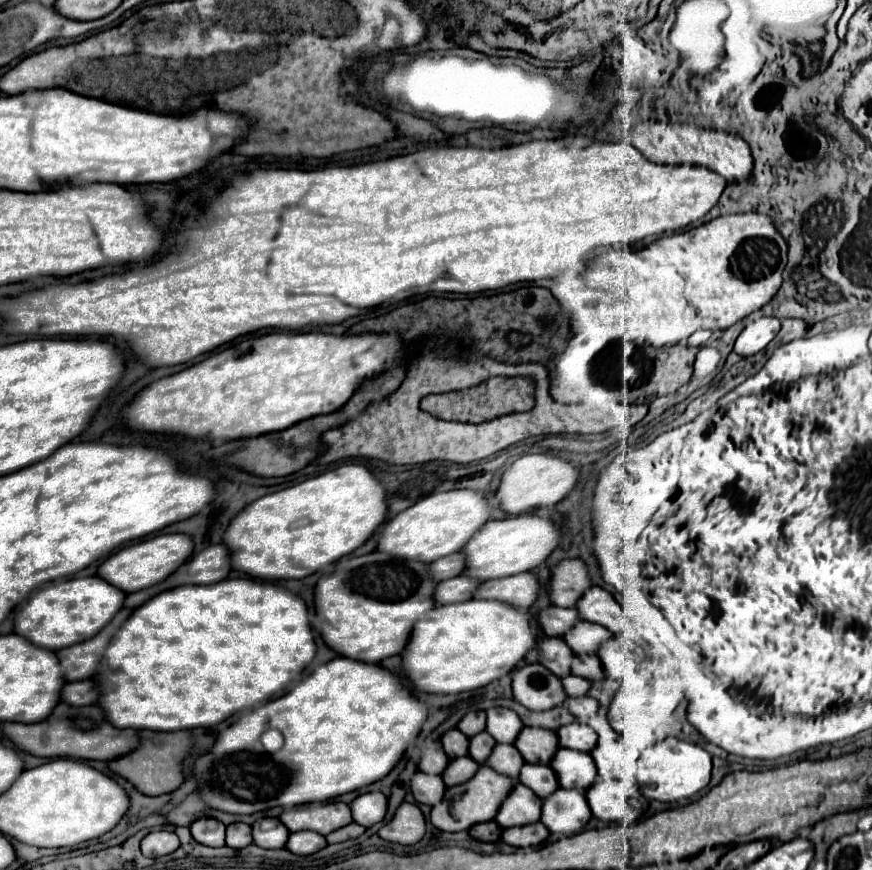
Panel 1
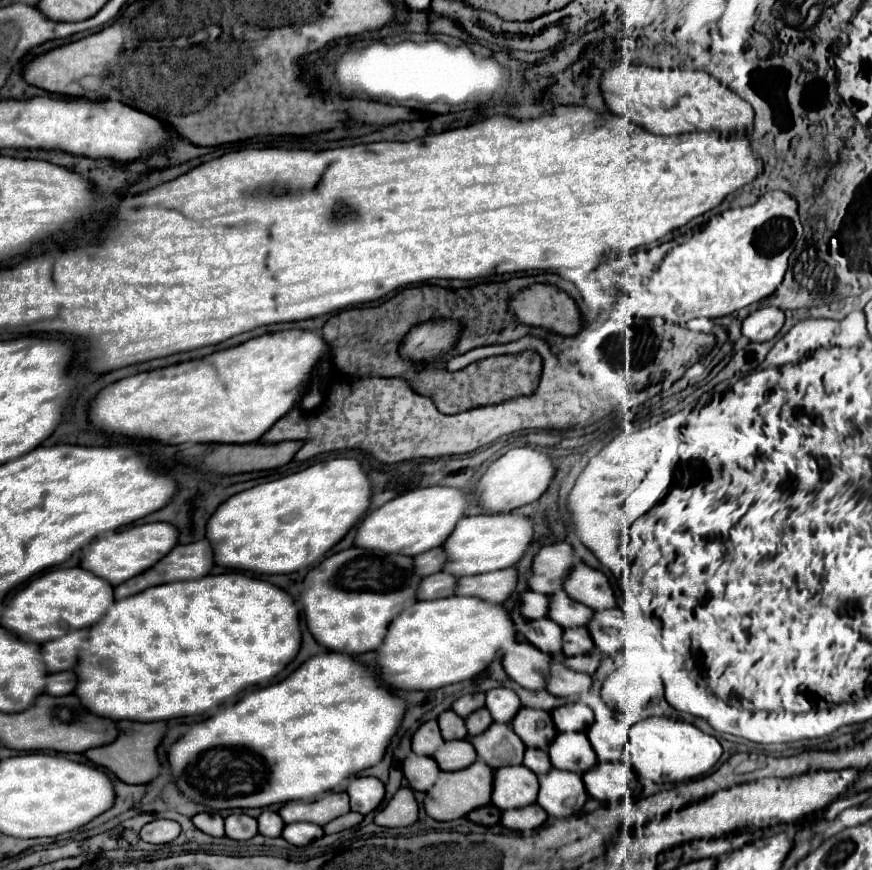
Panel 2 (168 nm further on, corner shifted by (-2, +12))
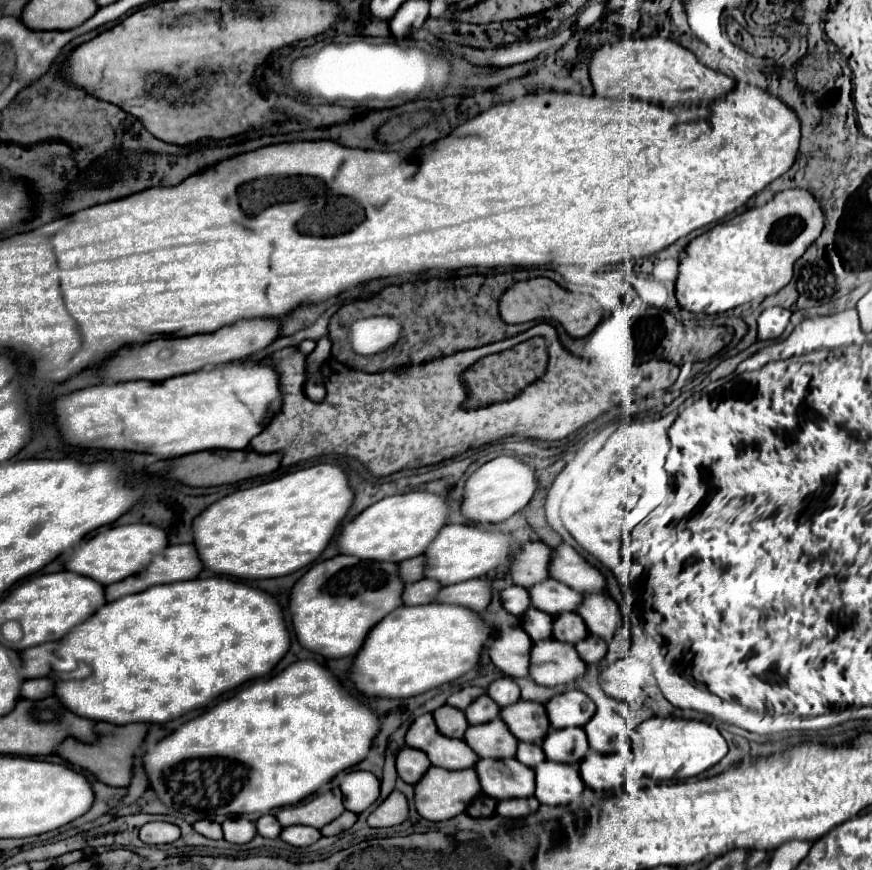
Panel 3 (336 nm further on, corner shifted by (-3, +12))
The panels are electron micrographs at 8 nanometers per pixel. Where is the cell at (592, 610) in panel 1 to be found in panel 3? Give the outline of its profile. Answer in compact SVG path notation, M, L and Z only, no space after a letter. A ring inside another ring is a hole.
M561 543L557 547L549 565L549 575L583 595L603 593L607 589L605 577L567 543Z

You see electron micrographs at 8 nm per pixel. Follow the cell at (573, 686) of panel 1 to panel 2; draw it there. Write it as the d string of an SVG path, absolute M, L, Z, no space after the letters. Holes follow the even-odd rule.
M592 651L592 653L580 655L580 657L566 657L564 663L566 663L566 667L570 667L574 671L582 671L582 673L592 675L600 665L600 653Z

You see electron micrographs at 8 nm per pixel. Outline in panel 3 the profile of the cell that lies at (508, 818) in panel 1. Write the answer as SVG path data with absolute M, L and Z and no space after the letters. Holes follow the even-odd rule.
M479 759L477 775L483 787L483 793L503 801L503 799L525 799L535 793L535 773L531 767L519 763L517 759L509 761L485 761Z

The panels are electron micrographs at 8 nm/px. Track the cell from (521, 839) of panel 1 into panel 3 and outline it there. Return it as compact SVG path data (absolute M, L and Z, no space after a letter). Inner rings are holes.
M529 797L529 799L513 799L513 801L499 801L497 803L497 813L501 817L509 817L509 819L529 817L537 809L539 809L539 801L535 797Z

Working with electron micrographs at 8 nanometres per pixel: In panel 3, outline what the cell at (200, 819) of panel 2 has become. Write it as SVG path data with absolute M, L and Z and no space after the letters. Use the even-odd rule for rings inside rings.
M201 819L201 821L195 821L193 823L193 829L209 839L223 839L223 831L221 831L221 825L215 823L215 821L209 821L209 819Z

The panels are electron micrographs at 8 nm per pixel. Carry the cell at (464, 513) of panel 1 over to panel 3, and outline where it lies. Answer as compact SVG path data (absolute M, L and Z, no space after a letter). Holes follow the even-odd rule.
M411 491L405 495L393 495L377 501L347 523L339 535L339 553L349 553L361 559L373 561L393 561L401 563L405 559L423 555L427 545L437 537L437 533L447 525L449 503L445 497L429 491Z

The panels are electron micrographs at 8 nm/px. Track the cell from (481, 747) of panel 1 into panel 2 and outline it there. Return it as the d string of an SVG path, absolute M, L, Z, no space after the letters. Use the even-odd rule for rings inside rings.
M486 707L482 709L476 709L474 713L470 713L466 717L466 727L468 727L468 737L474 737L474 735L480 735L482 731L488 729L488 725L492 725L492 715L488 713Z

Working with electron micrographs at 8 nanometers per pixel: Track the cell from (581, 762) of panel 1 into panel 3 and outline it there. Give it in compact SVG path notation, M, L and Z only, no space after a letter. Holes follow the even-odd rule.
M559 729L545 737L543 751L549 761L579 765L589 751L589 743L583 729Z

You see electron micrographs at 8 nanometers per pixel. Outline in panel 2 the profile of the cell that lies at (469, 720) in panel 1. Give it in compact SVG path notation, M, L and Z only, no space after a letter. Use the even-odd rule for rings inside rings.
M470 693L462 695L452 703L452 711L458 713L460 717L468 717L476 707L484 707L484 693Z

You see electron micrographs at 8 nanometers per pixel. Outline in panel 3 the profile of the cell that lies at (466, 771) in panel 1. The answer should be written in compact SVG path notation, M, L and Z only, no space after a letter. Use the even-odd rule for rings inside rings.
M437 735L433 739L433 745L429 745L427 755L435 767L443 769L469 769L477 763L477 753L469 749L469 745L463 739L449 739L445 735Z

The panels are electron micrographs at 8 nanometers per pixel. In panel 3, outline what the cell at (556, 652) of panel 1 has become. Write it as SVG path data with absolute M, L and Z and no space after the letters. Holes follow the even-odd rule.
M529 609L525 617L519 619L523 631L531 637L531 641L547 641L553 637L553 617L541 613L539 609Z

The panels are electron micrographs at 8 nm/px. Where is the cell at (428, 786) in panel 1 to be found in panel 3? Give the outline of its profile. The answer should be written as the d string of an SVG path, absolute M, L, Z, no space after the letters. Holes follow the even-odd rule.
M403 747L397 753L397 773L409 785L417 785L429 767L431 767L431 761L427 753L419 749Z

